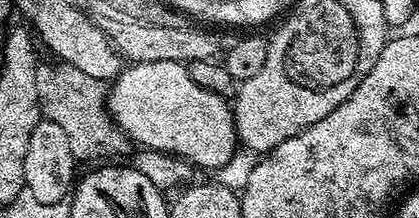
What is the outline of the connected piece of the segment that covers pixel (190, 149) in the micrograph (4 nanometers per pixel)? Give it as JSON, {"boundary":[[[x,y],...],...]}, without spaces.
{"boundary":[[[139,62],[122,68],[108,90],[108,112],[116,125],[140,148],[181,157],[198,170],[223,168],[239,149],[230,102],[220,93],[199,87],[199,83],[191,79],[188,68],[179,62]]]}

